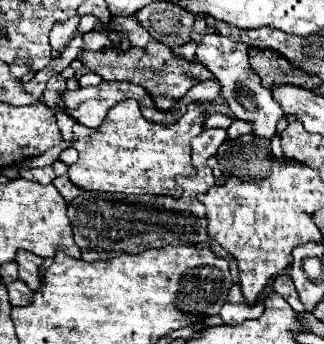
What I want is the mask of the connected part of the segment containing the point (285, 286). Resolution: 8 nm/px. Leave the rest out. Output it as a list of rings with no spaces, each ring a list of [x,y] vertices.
[[[281,274],[281,276],[277,276],[277,278],[273,280],[273,290],[275,290],[279,296],[283,296],[283,298],[291,304],[291,308],[293,308],[295,312],[305,312],[305,308],[301,306],[301,300],[299,300],[299,294],[297,294],[297,290],[295,290],[295,286],[293,286],[293,280],[291,280],[287,274]]]

